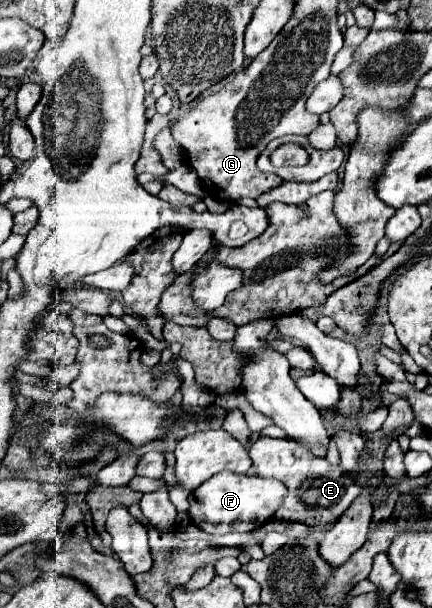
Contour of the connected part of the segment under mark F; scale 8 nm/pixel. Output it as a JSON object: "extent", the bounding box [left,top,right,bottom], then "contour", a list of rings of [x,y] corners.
{"extent":[190,472,286,534],"contour":[[[220,472],[190,494],[190,518],[208,534],[250,532],[274,518],[284,496],[286,486],[280,480]]]}

